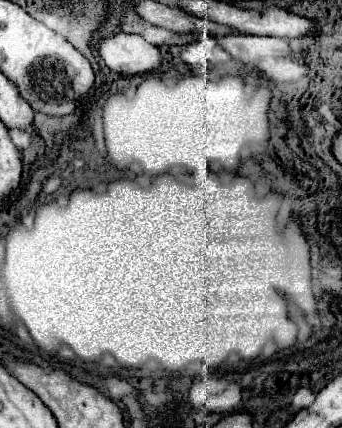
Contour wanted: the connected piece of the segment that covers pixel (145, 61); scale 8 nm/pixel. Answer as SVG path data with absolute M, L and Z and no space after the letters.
M120 32L100 42L98 48L106 66L122 76L146 74L162 64L160 48L146 42L140 34Z

